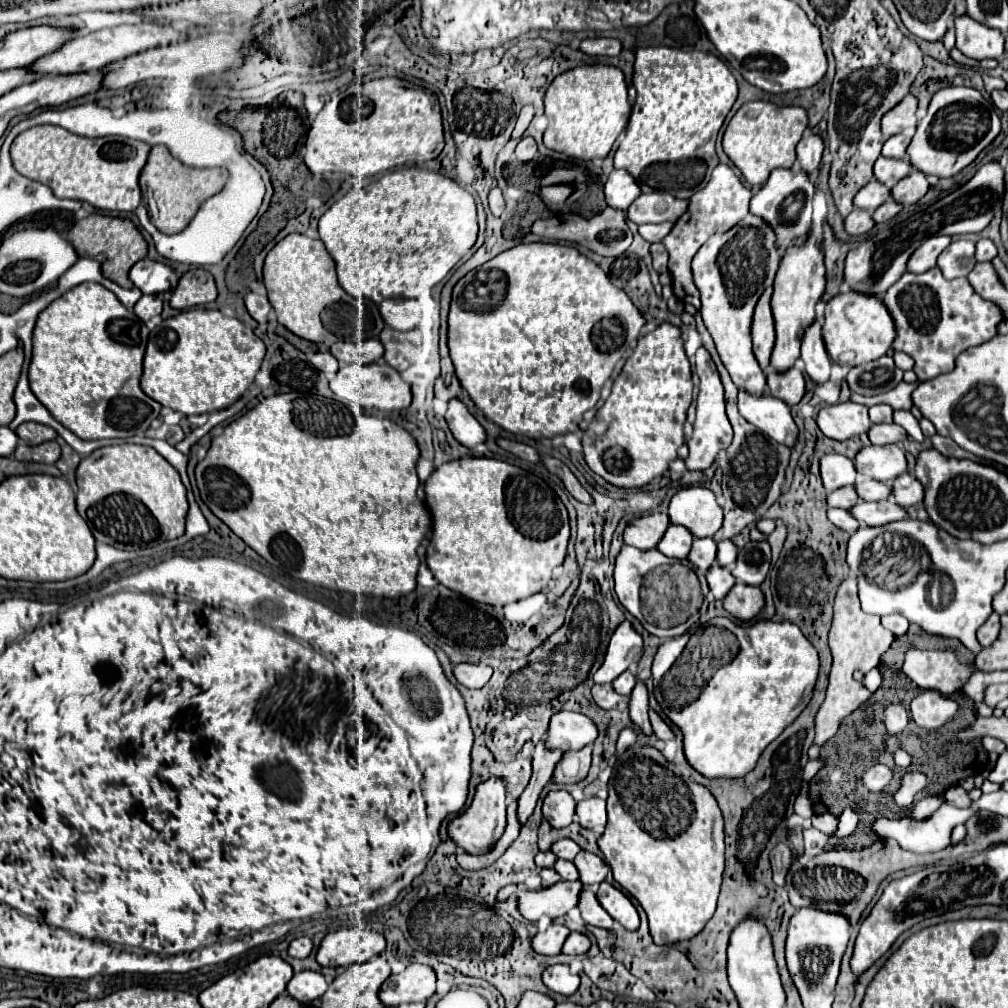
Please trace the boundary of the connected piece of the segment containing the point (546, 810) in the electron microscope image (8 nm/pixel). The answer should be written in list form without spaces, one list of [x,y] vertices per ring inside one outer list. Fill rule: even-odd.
[[[551,790],[543,800],[543,816],[555,828],[565,828],[573,822],[575,800],[567,790]]]

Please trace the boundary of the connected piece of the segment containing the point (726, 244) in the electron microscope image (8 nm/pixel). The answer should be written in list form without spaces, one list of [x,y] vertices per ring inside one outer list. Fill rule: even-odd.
[[[747,214],[731,230],[713,234],[693,258],[693,278],[701,292],[701,316],[715,340],[715,346],[733,382],[751,394],[767,394],[765,372],[755,362],[751,350],[751,316],[765,286],[773,284],[779,268],[779,248],[771,226],[753,214]]]

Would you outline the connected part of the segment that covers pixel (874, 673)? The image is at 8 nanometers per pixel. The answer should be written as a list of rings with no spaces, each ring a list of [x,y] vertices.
[[[873,668],[873,670],[869,670],[867,674],[865,674],[865,678],[863,678],[863,684],[871,690],[871,692],[875,692],[879,686],[881,686],[881,672],[879,672],[879,668]]]

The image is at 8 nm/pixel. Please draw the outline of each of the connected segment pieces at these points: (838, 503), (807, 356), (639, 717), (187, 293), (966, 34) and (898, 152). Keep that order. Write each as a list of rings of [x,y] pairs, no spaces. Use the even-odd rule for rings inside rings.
[[[855,484],[843,486],[827,496],[827,504],[835,508],[853,508],[857,502],[859,502],[859,494],[855,490]]]
[[[817,320],[811,326],[807,326],[807,330],[803,332],[801,360],[805,362],[805,372],[811,376],[811,380],[825,382],[829,378],[831,360],[825,352],[825,346],[821,340],[821,326]]]
[[[643,682],[635,684],[635,690],[631,692],[631,702],[629,702],[629,716],[631,722],[637,730],[641,730],[645,736],[651,736],[651,724],[649,724],[649,716],[647,716],[647,708],[649,708],[649,696],[647,696],[647,688]]]
[[[195,268],[179,278],[179,284],[171,296],[171,306],[177,310],[185,310],[197,304],[213,302],[215,298],[217,298],[217,288],[213,276],[203,268]]]
[[[955,16],[955,36],[957,36],[957,48],[975,60],[983,58],[999,58],[1005,52],[1005,38],[999,30],[989,28],[973,18]]]
[[[911,134],[891,136],[883,146],[883,156],[889,158],[907,158],[907,146],[911,142]]]

